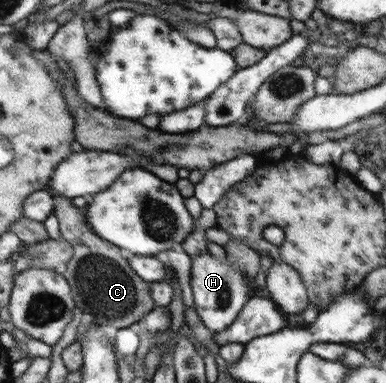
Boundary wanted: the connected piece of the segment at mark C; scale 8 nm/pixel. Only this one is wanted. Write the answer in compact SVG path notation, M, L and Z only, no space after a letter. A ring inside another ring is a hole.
M54 195L54 215L59 221L61 235L74 247L74 256L64 269L63 275L70 283L77 307L83 311L85 319L109 329L122 327L136 328L137 321L155 309L151 296L151 282L145 281L131 267L119 251L119 246L101 237L88 222L85 208L76 207L71 198Z

